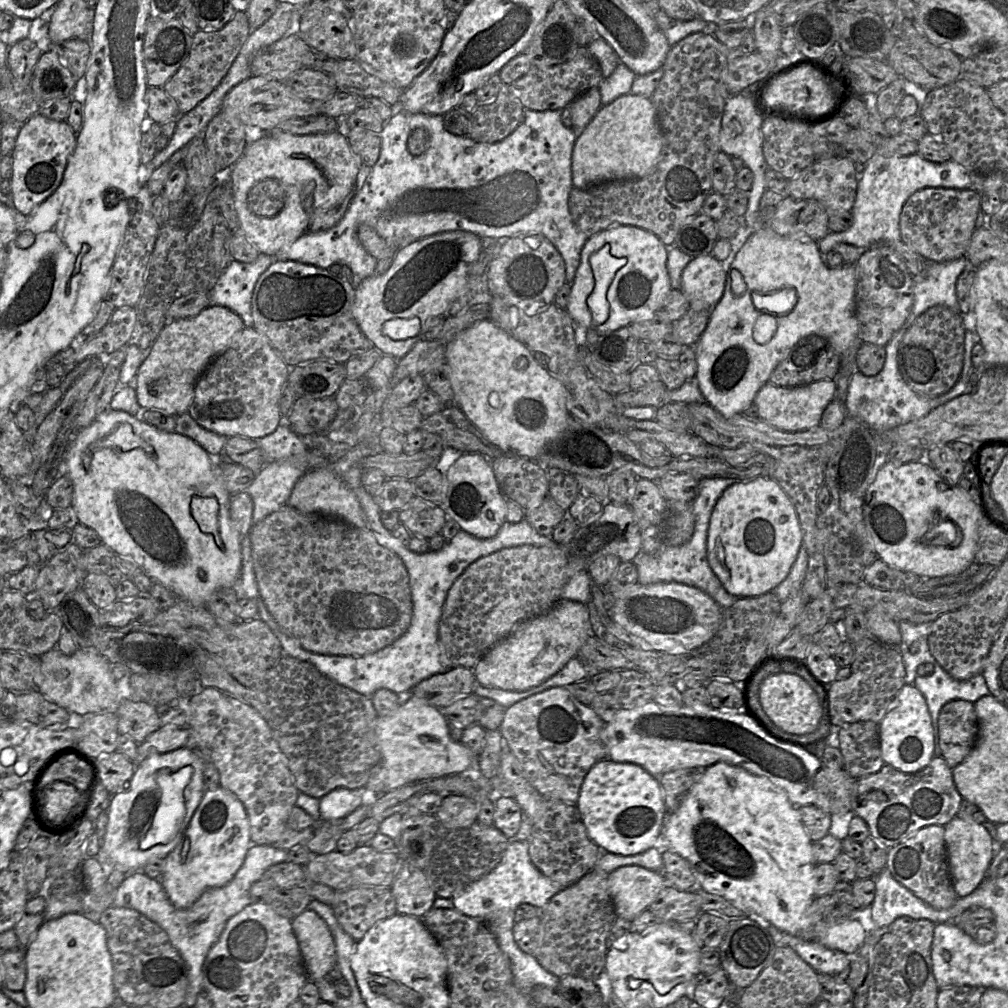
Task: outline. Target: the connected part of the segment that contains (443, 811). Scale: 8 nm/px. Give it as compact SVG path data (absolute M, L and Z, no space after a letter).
M458 794L443 797L435 813L436 818L447 828L460 829L471 826L478 820L479 804Z

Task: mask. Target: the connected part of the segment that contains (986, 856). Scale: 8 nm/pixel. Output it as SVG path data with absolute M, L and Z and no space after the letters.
M955 816L944 827L949 872L953 886L958 897L967 896L987 876L987 870L993 859L993 838L983 824L958 816Z

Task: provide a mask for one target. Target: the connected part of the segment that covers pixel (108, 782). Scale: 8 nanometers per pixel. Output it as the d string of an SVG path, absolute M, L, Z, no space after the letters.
M115 751L94 759L96 780L110 795L117 794L121 786L132 778L136 766L123 754Z

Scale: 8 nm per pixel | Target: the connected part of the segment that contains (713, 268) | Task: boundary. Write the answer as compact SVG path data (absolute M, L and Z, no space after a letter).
M712 254L692 257L682 271L681 291L696 310L712 310L724 294L727 272Z

